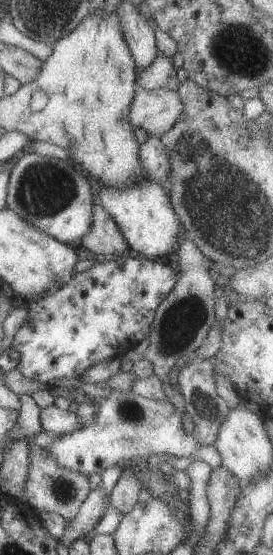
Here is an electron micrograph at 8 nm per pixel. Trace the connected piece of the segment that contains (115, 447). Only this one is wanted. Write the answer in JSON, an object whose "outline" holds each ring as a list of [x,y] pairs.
{"outline":[[[112,389],[106,398],[96,401],[96,414],[90,426],[65,435],[58,435],[52,446],[46,446],[50,458],[76,474],[101,474],[106,468],[133,459],[145,460],[152,454],[166,454],[206,462],[210,468],[221,464],[214,446],[200,446],[181,427],[182,414],[167,400],[150,400],[132,390]]]}

